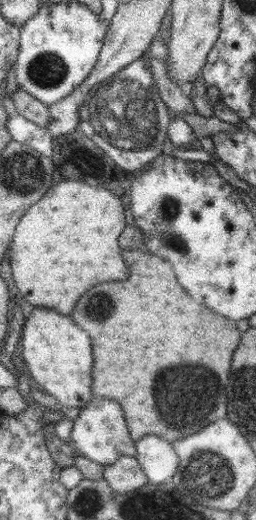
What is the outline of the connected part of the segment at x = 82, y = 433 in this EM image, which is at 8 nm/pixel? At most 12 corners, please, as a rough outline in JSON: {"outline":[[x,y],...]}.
{"outline":[[90,399],[71,444],[105,467],[136,455],[122,407]]}

